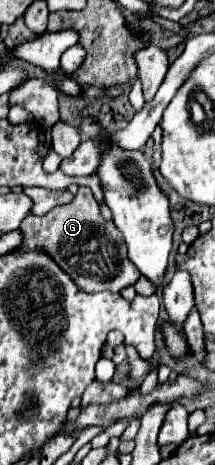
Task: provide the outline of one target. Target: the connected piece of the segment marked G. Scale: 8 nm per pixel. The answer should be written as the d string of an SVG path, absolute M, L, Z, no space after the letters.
M78 188L78 194L70 204L58 206L46 216L30 214L22 222L20 230L24 232L24 242L20 248L44 248L86 292L120 292L122 288L134 284L140 276L138 268L134 268L126 256L122 234L112 222L106 222L100 216L98 202L94 202L90 188Z

